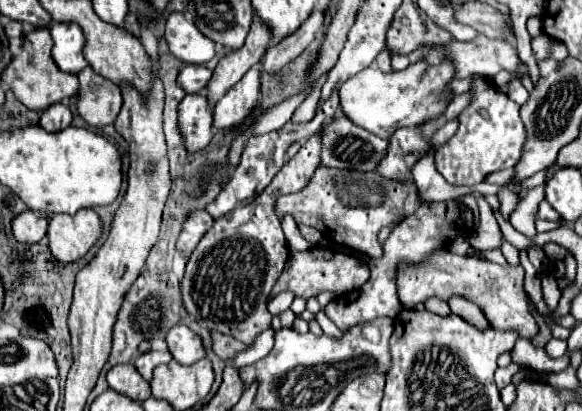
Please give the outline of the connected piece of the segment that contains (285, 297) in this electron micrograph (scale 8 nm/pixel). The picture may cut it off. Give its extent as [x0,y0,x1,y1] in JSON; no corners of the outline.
[268,292,294,314]

